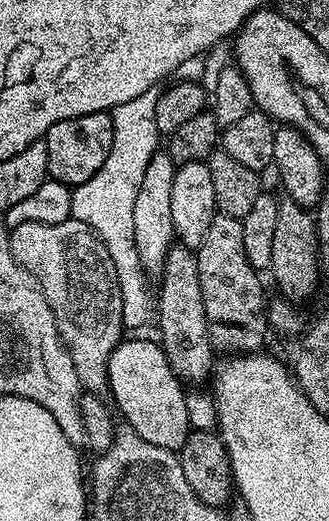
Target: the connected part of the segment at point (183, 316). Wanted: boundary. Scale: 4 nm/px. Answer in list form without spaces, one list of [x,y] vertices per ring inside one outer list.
[[[173,245],[169,248],[164,262],[164,271],[158,276],[158,283],[160,283],[160,295],[158,291],[158,298],[155,300],[154,307],[158,312],[158,319],[160,315],[159,345],[166,353],[166,361],[170,361],[170,369],[174,369],[174,373],[180,380],[188,385],[200,383],[207,375],[209,378],[213,374],[212,355],[214,356],[214,348],[208,332],[206,309],[202,305],[202,285],[198,281],[198,261],[196,260],[195,250],[183,245]]]

